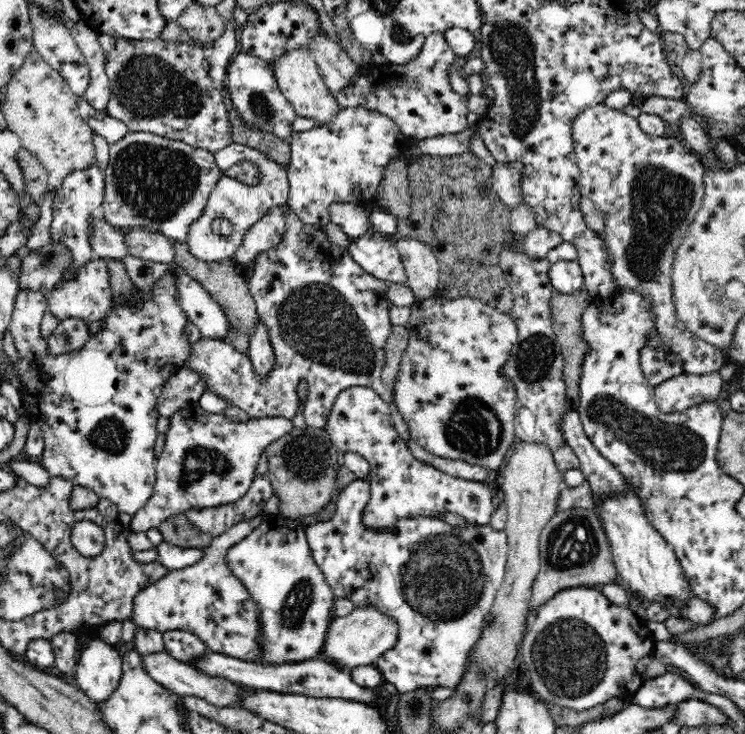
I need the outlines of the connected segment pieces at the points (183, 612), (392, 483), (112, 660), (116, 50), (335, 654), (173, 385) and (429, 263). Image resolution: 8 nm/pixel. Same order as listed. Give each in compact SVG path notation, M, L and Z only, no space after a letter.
M260 514L246 522L234 524L230 530L213 537L200 563L168 571L166 576L154 584L142 588L134 598L132 608L132 621L136 628L160 632L189 630L212 652L238 657L238 660L246 662L260 662L262 645L258 641L258 634L261 634L258 609L244 583L230 572L225 555L232 545L248 536L263 518Z
M351 386L344 389L335 398L329 418L324 429L334 446L341 451L355 452L365 458L371 466L371 471L366 480L371 488L371 497L362 513L362 524L368 530L384 530L396 525L402 518L414 518L414 516L428 516L440 519L440 514L453 512L466 519L470 525L488 525L492 513L495 511L492 497L496 494L493 482L476 482L470 479L456 478L418 460L407 447L394 427L391 411L380 395L371 388L365 386Z
M92 634L92 639L80 647L74 681L92 701L108 700L117 689L122 673L122 659L115 646Z
M236 6L233 21L228 21L224 34L211 46L166 42L160 37L135 41L99 35L109 79L107 114L126 123L132 132L150 132L212 153L230 146L235 140L222 86L230 61L239 49L238 27L234 23L243 25L247 18L248 13Z
M374 605L354 607L349 615L334 617L329 624L329 629L319 657L342 670L350 671L354 667L376 665L377 658L392 649L398 640L398 623L394 617L382 613Z
M182 368L164 384L164 390L158 399L159 416L170 418L178 410L199 403L205 386L203 374Z
M400 238L395 243L409 288L415 297L418 300L432 298L439 284L440 272L440 263L434 252L430 252L424 242L414 238Z

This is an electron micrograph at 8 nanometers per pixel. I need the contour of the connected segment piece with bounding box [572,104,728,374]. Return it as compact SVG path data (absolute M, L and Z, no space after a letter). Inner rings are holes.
M598 104L582 110L572 120L572 139L577 165L580 171L579 188L581 196L594 201L596 208L605 216L605 227L599 237L607 245L610 270L616 285L620 289L630 289L634 293L649 297L654 313L654 327L659 338L681 361L684 373L708 374L719 371L727 362L727 356L716 346L707 344L697 337L684 333L677 326L676 305L674 305L674 283L672 283L672 267L677 248L682 239L688 234L695 214L702 206L704 196L703 178L704 166L700 163L699 155L688 151L680 140L675 137L650 136L642 130L640 123L626 115L622 110L608 108Z

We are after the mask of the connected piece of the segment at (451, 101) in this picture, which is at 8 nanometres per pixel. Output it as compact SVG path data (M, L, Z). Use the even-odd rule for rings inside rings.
M434 32L426 36L419 56L413 58L410 62L404 63L398 70L394 63L370 64L368 69L358 68L358 74L354 78L352 85L342 88L335 93L338 108L350 108L350 106L359 106L366 110L375 110L380 114L385 114L397 123L400 130L408 136L418 140L425 138L439 137L449 134L462 133L468 128L468 106L466 99L458 94L450 85L450 70L452 70L456 58L456 53L447 43L443 32Z

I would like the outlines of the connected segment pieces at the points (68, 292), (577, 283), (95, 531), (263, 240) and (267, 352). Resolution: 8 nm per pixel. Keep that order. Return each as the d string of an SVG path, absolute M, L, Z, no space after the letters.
M104 258L91 260L80 268L76 279L63 279L52 292L47 294L47 311L56 319L76 318L86 324L104 320L108 316L108 312L112 310L113 303L110 272L107 269L107 262Z
M559 260L551 264L549 277L553 289L561 294L585 289L583 270L577 260Z
M80 520L72 526L70 541L85 558L94 558L104 550L105 532L101 526L88 520Z
M286 205L274 207L250 226L244 233L241 245L237 248L233 264L237 266L250 264L254 257L265 250L274 248L282 240L286 232L284 210L286 210Z
M263 321L258 322L253 334L254 336L249 338L248 356L258 379L265 379L275 363L274 348L270 343L268 327Z

